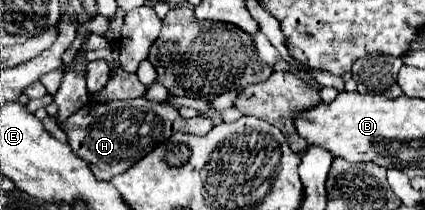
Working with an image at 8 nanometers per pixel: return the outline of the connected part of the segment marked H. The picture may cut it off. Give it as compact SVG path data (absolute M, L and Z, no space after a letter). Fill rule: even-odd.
M132 98L132 100L114 100L114 102L90 102L84 108L80 108L78 112L74 112L64 124L62 130L68 136L68 144L72 146L74 154L78 158L82 158L90 170L94 172L94 176L98 180L112 180L116 174L122 174L124 170L128 170L132 164L136 164L140 158L144 158L146 154L150 154L160 142L164 142L166 138L170 138L170 134L176 132L186 132L186 134L208 134L212 128L212 120L206 116L196 116L196 118L182 118L178 114L178 110L174 110L168 104L160 104L160 102L150 102L146 98Z

